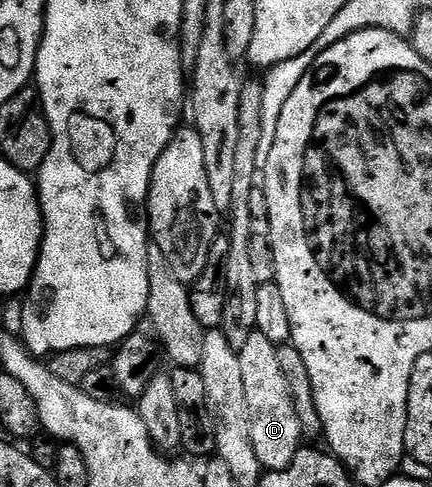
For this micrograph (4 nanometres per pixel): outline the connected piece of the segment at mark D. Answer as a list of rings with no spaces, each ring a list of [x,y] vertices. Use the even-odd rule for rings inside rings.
[[[253,330],[239,352],[239,369],[243,369],[243,397],[247,399],[251,445],[255,445],[255,457],[259,457],[262,468],[270,471],[281,471],[289,465],[297,456],[302,446],[301,439],[303,440],[299,417],[295,413],[295,404],[291,402],[291,389],[287,389],[283,369],[279,366],[277,348],[278,344],[271,342],[262,331]]]

